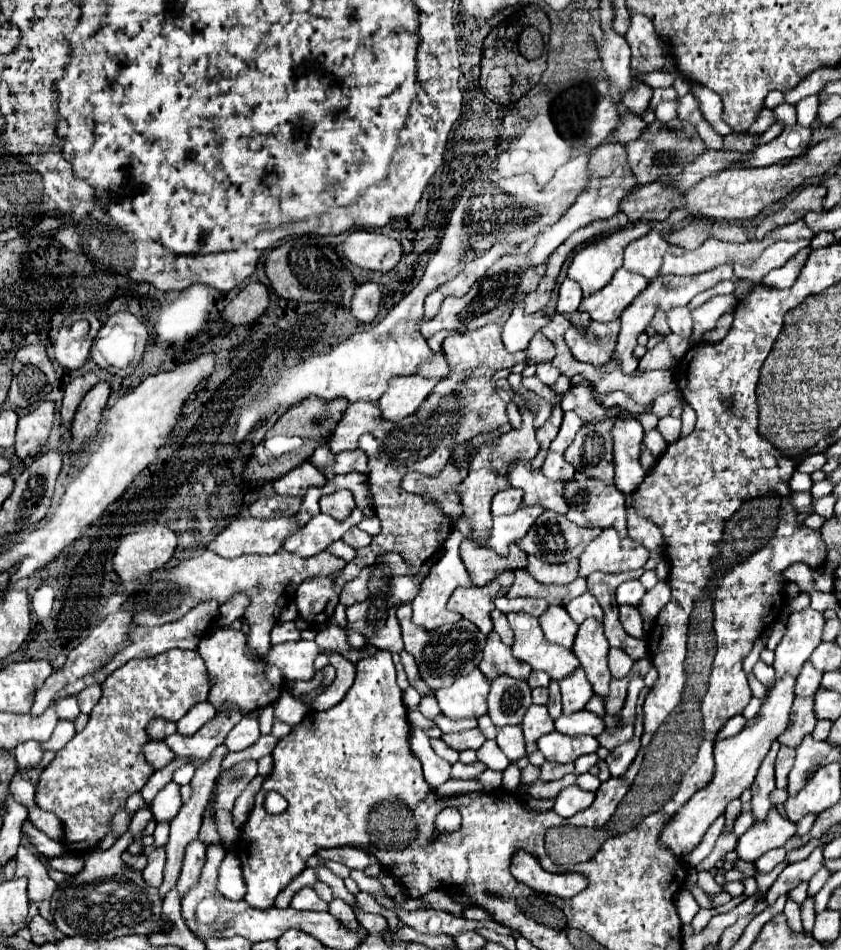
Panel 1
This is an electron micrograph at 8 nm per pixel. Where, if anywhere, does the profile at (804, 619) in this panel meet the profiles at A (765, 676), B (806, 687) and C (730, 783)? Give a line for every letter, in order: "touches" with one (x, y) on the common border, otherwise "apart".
A: touches (774, 676)
B: touches (802, 667)
C: touches (780, 679)

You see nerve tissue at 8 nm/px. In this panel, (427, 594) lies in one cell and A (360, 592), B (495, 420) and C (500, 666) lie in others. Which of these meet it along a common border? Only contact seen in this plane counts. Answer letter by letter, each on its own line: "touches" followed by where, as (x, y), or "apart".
A: apart
B: touches (445, 540)
C: apart

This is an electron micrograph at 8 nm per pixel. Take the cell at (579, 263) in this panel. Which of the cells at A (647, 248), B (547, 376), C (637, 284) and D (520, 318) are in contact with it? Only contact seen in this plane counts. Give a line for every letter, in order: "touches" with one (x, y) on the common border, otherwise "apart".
A: touches (631, 242)
B: apart
C: touches (604, 285)
D: apart

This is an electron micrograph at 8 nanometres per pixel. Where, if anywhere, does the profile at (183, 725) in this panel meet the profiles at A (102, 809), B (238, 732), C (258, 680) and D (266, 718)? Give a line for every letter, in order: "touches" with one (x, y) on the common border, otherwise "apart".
A: touches (190, 708)
B: apart
C: touches (212, 704)
D: apart

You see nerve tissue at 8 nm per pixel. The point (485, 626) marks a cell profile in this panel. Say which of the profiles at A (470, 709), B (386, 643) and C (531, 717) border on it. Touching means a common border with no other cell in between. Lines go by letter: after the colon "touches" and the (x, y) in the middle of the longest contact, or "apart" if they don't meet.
A: apart
B: apart
C: apart

